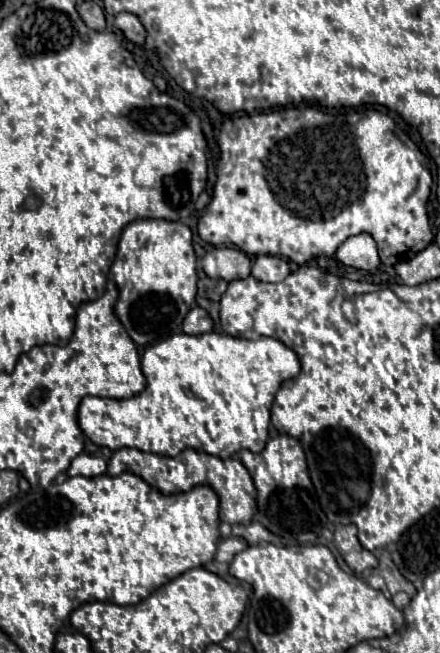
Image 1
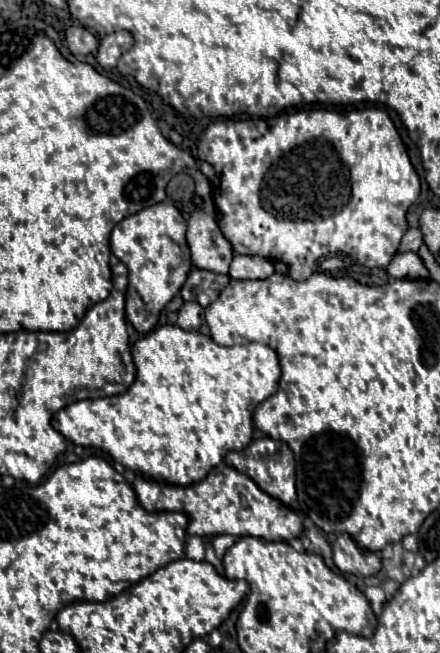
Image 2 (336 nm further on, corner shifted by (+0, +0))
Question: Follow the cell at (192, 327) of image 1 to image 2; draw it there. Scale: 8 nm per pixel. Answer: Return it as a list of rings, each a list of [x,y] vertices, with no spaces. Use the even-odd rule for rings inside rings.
[[[188,301],[178,311],[178,327],[198,329],[202,325],[202,307],[196,301]]]

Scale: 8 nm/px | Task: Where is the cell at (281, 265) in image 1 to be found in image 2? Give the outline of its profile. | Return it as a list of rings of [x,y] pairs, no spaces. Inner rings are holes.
[[[234,255],[230,263],[232,279],[266,279],[274,273],[274,263],[258,255]]]

